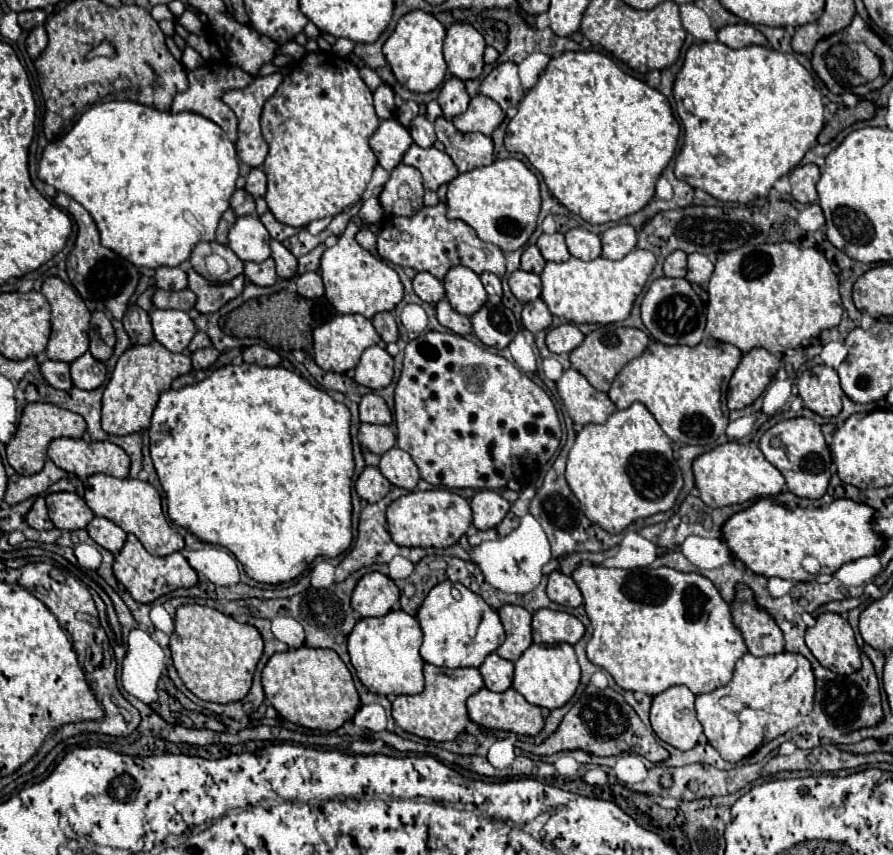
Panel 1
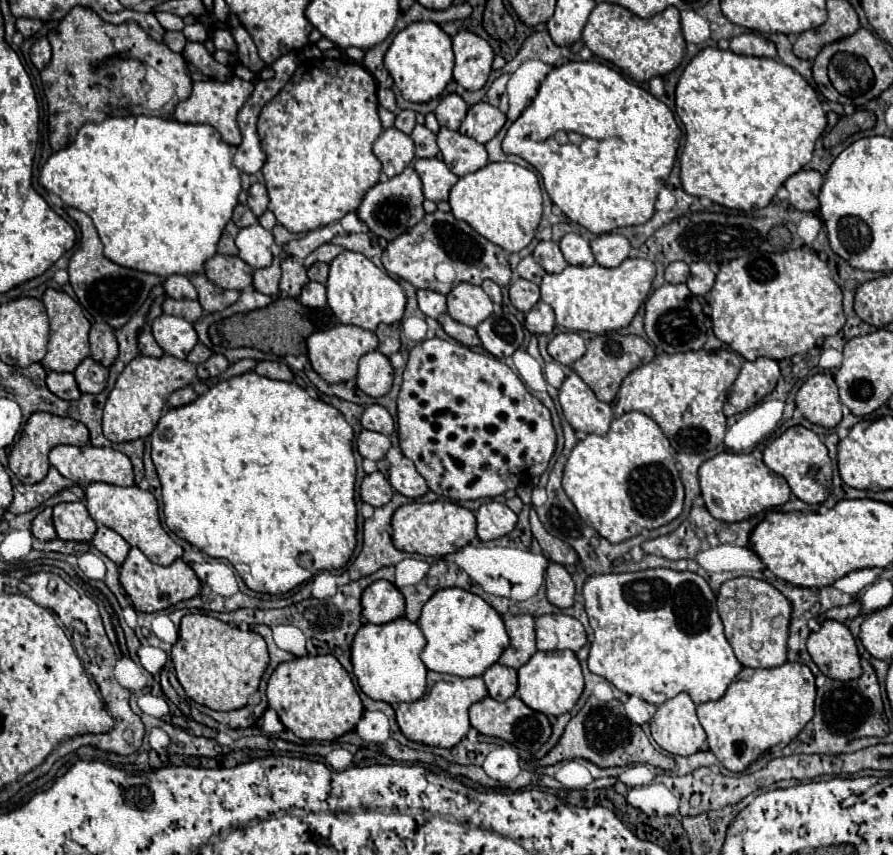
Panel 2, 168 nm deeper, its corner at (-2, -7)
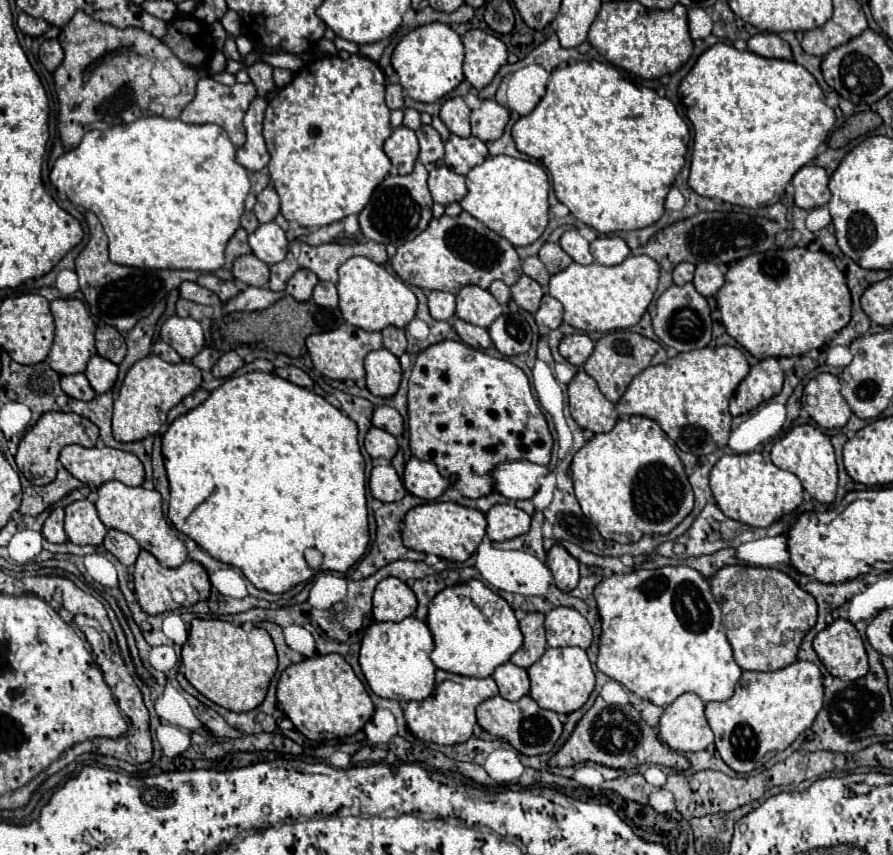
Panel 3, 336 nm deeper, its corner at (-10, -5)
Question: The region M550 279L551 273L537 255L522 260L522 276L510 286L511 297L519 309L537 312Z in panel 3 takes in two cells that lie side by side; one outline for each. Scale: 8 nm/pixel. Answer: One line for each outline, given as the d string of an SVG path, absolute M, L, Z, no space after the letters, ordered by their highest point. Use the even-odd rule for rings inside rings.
M537 255L522 260L522 275L529 276L532 280L537 281L547 291L551 273L547 271L547 268Z
M522 275L516 284L512 284L510 291L511 297L519 309L522 308L522 310L526 310L531 314L537 312L546 292L537 281L532 280L532 278L526 275Z

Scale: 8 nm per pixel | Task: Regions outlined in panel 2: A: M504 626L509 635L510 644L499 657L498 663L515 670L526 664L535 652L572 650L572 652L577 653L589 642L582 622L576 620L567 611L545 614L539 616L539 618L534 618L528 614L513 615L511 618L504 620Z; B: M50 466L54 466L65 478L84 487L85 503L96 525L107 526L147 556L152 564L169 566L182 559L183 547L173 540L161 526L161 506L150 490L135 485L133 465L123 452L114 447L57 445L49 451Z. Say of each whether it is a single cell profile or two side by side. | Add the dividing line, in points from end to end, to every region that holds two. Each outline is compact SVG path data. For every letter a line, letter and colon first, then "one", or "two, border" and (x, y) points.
A: two, border (536, 618), (534, 621), (534, 631), (535, 647), (538, 650)
B: two, border (134, 485), (122, 486), (104, 481), (94, 481), (84, 487)

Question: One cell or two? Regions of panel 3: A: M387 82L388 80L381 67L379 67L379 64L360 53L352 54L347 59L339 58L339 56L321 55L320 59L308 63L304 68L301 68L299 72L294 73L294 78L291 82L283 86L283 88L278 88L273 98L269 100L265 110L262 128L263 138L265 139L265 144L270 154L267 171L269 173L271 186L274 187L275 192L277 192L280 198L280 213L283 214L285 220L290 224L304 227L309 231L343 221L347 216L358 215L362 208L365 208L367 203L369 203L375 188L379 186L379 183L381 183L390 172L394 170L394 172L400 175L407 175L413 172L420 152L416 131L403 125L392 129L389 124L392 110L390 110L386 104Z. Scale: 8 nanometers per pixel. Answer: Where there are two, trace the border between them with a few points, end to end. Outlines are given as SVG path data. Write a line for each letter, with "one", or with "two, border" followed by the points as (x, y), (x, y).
A: two, border (392, 129), (384, 140), (383, 150), (390, 160), (393, 169)

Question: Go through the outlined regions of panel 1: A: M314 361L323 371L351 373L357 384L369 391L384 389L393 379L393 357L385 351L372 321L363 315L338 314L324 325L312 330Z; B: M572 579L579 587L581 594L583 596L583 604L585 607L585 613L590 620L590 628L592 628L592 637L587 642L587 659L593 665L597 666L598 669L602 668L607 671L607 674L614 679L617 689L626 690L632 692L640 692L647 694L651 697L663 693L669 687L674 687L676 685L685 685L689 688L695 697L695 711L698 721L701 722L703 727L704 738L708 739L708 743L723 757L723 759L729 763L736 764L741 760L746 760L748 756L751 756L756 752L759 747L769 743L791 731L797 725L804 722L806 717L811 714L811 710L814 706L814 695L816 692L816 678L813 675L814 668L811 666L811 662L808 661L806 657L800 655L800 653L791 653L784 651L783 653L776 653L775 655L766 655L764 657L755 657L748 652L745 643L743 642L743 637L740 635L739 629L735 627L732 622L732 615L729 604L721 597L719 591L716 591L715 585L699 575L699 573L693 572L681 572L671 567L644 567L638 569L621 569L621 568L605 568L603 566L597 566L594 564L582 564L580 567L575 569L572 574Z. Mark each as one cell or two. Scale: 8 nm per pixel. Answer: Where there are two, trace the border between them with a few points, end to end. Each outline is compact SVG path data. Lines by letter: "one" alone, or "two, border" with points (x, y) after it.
A: two, border (380, 343), (369, 346), (360, 355), (358, 363), (352, 372)
B: two, border (748, 652), (736, 661), (730, 679), (725, 684), (696, 696)

